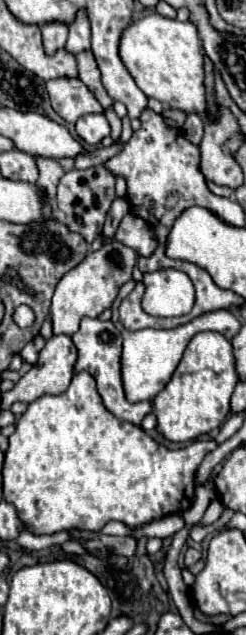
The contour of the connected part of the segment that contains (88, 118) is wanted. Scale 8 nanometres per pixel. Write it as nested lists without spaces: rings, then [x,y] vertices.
[[[83,115],[75,123],[75,131],[85,143],[99,145],[101,139],[107,137],[111,129],[109,129],[109,123],[107,123],[105,115]]]

